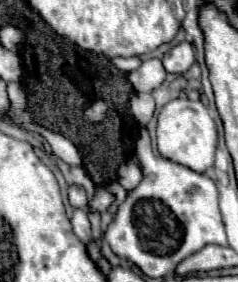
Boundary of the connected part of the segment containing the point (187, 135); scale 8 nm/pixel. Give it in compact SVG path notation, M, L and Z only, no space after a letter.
M185 97L169 101L157 117L157 147L163 157L185 165L197 173L207 173L215 161L217 131L213 117L201 101L191 101Z

